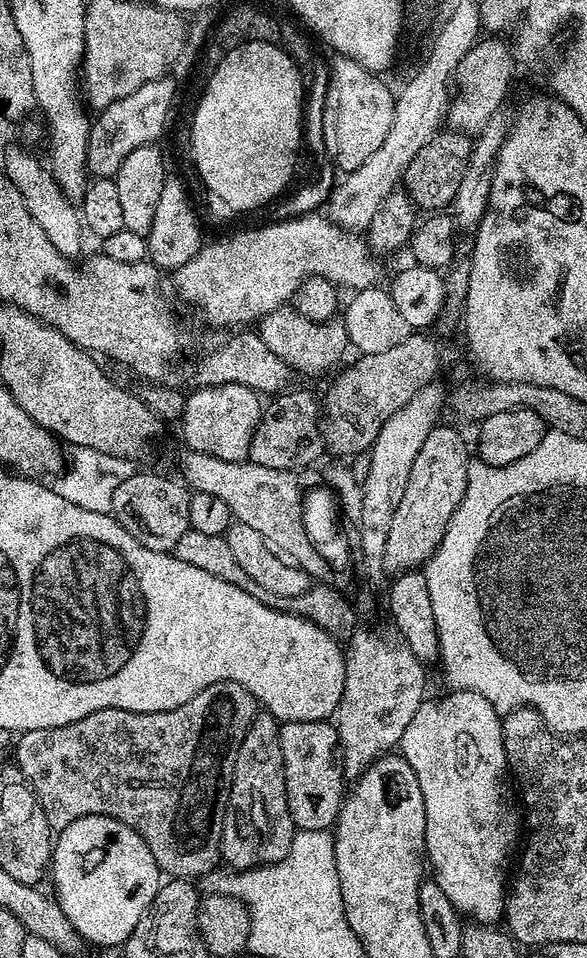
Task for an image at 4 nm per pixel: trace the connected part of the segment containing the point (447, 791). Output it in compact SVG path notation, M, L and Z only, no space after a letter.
M448 690L445 693L445 696L440 696L437 700L432 700L432 698L425 699L424 703L418 706L414 718L410 718L410 726L406 726L406 734L402 734L398 745L398 752L399 755L410 762L410 770L414 770L414 778L418 778L418 786L422 786L422 798L426 806L426 838L424 839L424 850L430 868L432 864L431 875L438 882L438 886L442 886L442 891L446 893L446 898L450 898L450 902L456 907L457 912L463 914L465 917L471 918L477 924L495 925L504 915L504 901L506 899L504 867L508 864L508 855L511 854L512 847L516 844L516 839L518 839L518 844L522 836L522 816L518 808L518 813L516 813L515 806L511 804L512 796L508 793L509 781L506 777L509 775L509 770L506 750L502 742L502 726L500 725L502 716L501 713L494 710L494 706L490 706L490 702L486 702L486 698L482 698L482 694L478 694L477 692L462 692L459 690Z

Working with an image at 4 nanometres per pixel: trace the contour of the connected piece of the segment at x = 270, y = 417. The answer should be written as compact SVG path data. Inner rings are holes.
M284 390L263 405L260 421L250 438L247 459L258 466L270 466L270 470L299 472L315 465L320 452L325 451L322 431L322 404L312 392Z

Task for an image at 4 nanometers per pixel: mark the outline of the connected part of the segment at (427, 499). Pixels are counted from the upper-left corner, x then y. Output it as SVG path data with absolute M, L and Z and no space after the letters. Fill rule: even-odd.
M437 426L430 430L410 468L406 490L393 514L390 534L386 539L385 573L410 572L427 564L442 542L454 510L458 510L466 494L469 463L468 444L458 429Z

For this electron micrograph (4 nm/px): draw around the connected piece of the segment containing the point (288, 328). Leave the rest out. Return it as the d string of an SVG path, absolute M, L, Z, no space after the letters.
M282 306L266 314L259 321L258 331L262 342L266 342L266 346L270 346L270 350L274 350L274 354L278 354L278 358L282 358L289 369L295 373L305 372L308 376L316 376L332 367L350 348L348 335L339 319L333 318L327 324L310 322L310 318L298 315L290 306Z

